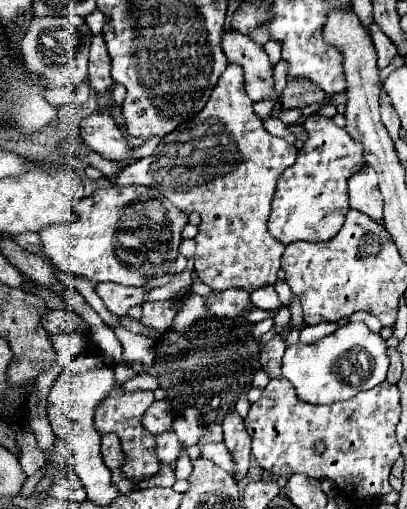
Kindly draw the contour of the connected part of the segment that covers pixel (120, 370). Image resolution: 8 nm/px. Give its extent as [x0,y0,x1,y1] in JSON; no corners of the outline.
[115,360,141,384]

